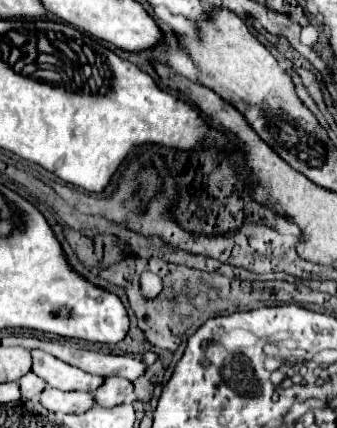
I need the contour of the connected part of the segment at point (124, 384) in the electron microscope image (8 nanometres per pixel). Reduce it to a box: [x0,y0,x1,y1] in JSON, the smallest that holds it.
[94,377,132,407]

